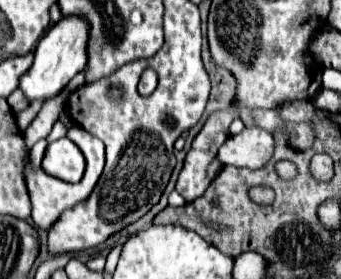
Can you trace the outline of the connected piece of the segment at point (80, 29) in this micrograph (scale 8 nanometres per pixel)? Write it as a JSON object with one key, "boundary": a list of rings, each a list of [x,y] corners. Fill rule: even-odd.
{"boundary":[[[64,17],[48,29],[34,51],[32,67],[20,77],[20,91],[26,95],[28,103],[36,99],[48,101],[56,97],[68,85],[68,81],[86,67],[86,35],[88,27],[86,19],[82,17]]]}

